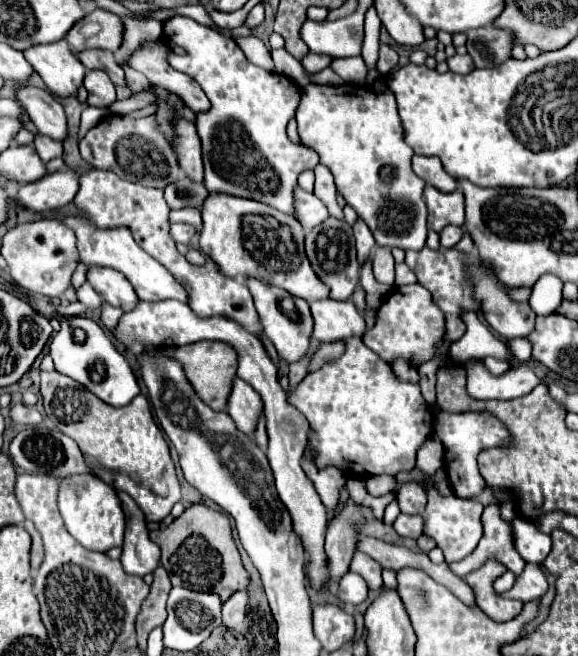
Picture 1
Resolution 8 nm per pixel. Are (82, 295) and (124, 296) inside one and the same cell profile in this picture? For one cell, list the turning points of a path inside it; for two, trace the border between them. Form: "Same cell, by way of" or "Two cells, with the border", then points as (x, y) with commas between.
Two cells, with the border (88, 281), (91, 284), (91, 287), (93, 287), (93, 289), (95, 289), (95, 291), (100, 295), (101, 300), (103, 302)

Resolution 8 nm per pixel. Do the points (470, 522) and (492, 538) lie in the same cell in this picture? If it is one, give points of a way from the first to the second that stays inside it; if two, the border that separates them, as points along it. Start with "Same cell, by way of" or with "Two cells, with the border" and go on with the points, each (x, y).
Two cells, with the border (449, 564), (459, 562), (465, 559), (470, 554), (472, 554), (474, 551), (476, 551), (479, 541), (483, 536), (481, 515), (484, 511), (484, 508)

